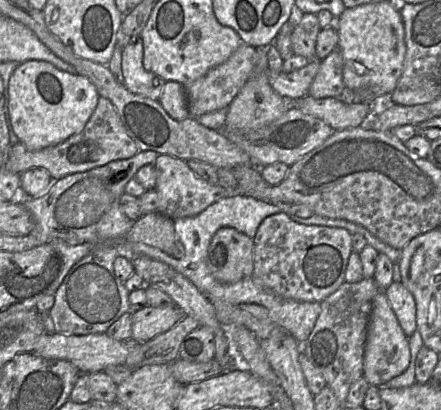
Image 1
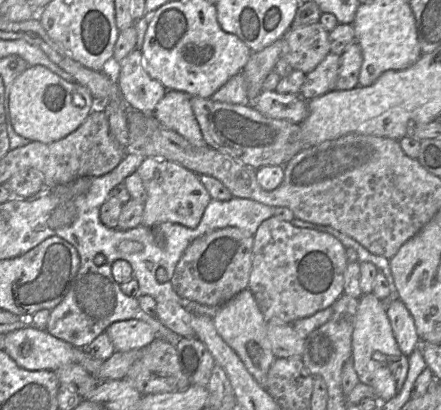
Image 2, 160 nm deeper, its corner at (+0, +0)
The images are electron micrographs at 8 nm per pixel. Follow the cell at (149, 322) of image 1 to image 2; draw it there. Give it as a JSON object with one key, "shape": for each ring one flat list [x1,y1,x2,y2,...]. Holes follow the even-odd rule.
{"shape":[[137,319,121,320,107,327,109,336,116,351,130,351,147,346,156,338,151,326]]}

